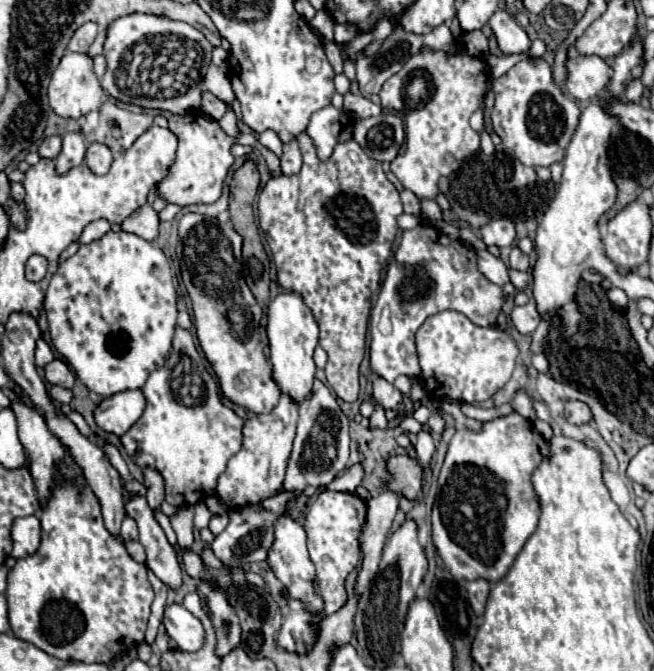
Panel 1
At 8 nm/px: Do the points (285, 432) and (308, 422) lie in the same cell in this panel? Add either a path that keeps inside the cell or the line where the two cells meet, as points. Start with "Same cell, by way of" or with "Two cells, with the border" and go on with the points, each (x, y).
Two cells, with the border (283, 492), (288, 461), (291, 459), (292, 445), (295, 441), (296, 429), (299, 423), (301, 403)

